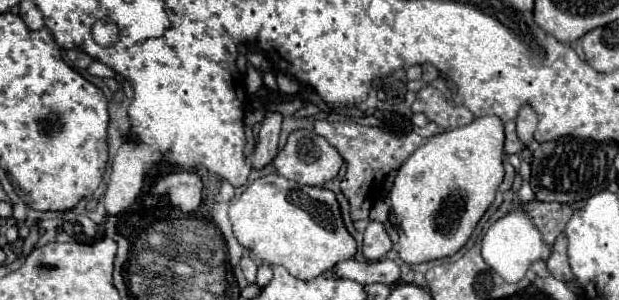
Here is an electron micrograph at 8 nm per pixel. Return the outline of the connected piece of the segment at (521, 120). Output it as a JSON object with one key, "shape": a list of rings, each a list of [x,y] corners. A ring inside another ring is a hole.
{"shape":[[[528,104],[522,106],[516,116],[516,132],[524,144],[530,144],[534,140],[536,124],[538,124],[538,118],[536,118],[536,112],[532,110],[532,106],[528,106]]]}

